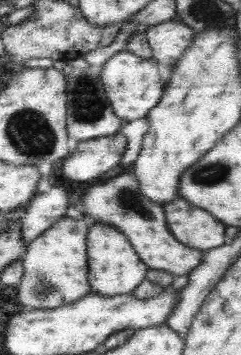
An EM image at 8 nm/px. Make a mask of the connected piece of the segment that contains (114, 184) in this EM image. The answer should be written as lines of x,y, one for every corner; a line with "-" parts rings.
132,173
112,176
102,183
89,186
80,196
80,203
89,223
107,223
124,233
147,269
160,270
169,276
187,275
202,257
203,250
182,245
172,237
167,230
162,208
139,192
137,178

